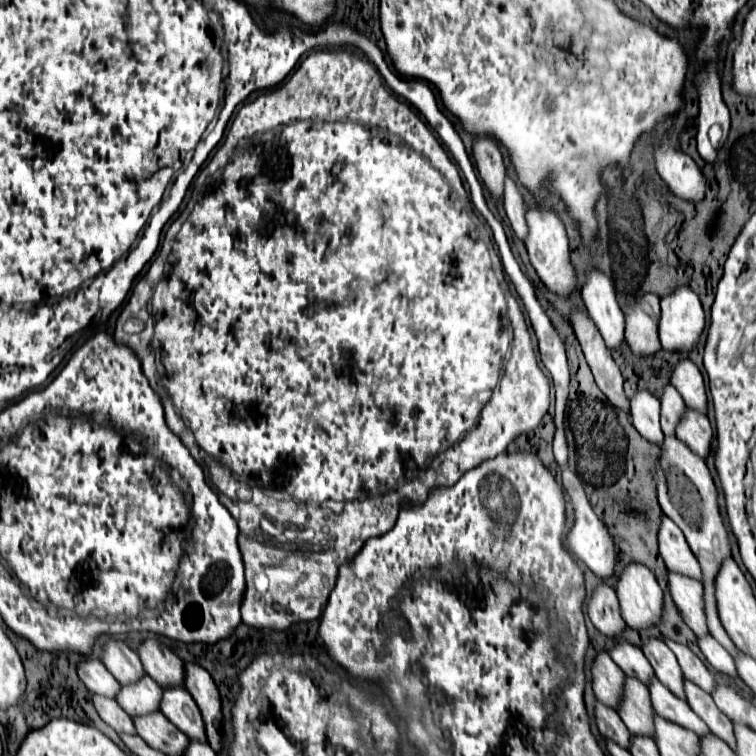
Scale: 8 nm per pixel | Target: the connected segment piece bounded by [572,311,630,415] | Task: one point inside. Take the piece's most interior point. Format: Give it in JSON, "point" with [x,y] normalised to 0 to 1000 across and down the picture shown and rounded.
{"point":[803,496]}

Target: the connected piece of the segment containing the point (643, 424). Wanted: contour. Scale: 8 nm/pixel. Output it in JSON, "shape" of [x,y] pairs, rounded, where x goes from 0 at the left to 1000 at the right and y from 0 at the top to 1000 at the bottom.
{"shape":[[[844,517],[833,528],[836,538],[836,562],[841,570],[865,589],[873,589],[878,583],[878,573],[873,567],[873,530],[862,525],[857,517]]]}

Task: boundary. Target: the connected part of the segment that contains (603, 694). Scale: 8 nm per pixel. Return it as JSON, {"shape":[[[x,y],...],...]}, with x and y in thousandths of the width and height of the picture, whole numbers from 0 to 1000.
{"shape":[[[802,861],[791,864],[783,880],[783,898],[788,925],[815,940],[815,933],[820,933],[820,906],[825,906],[825,888],[812,880],[810,869]]]}

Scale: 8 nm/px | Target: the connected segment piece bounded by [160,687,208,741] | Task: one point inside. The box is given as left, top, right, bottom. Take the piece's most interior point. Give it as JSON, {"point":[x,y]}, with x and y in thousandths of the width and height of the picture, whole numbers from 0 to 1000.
{"point":[234,931]}

